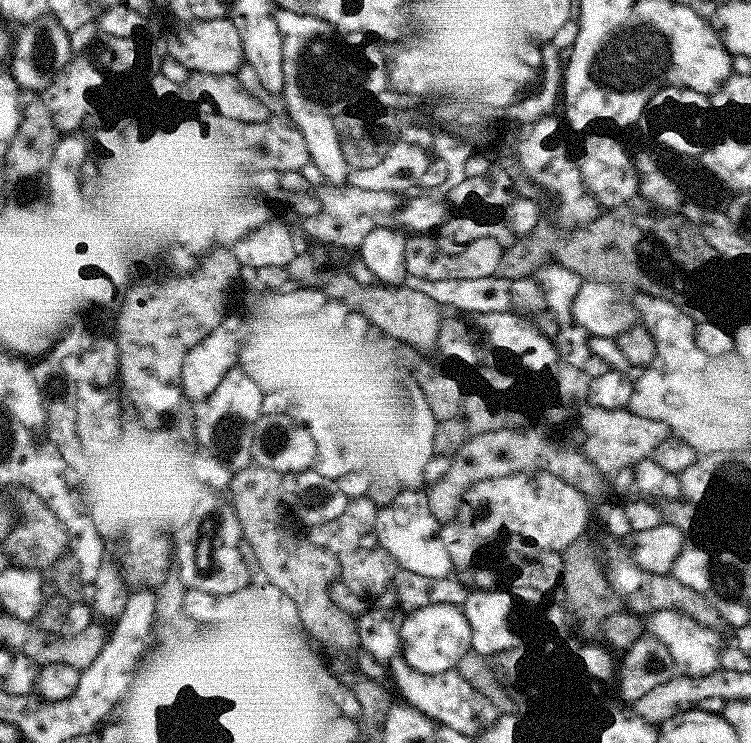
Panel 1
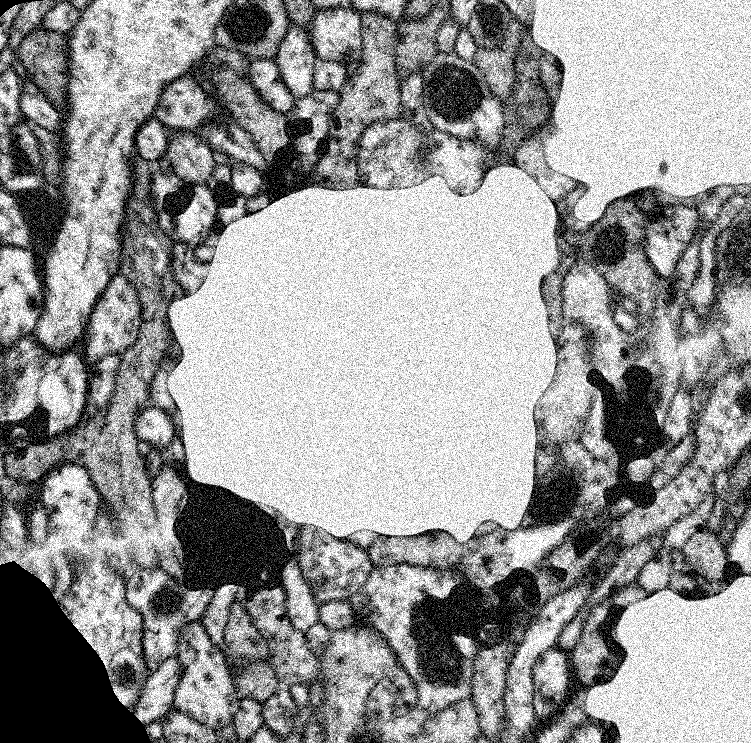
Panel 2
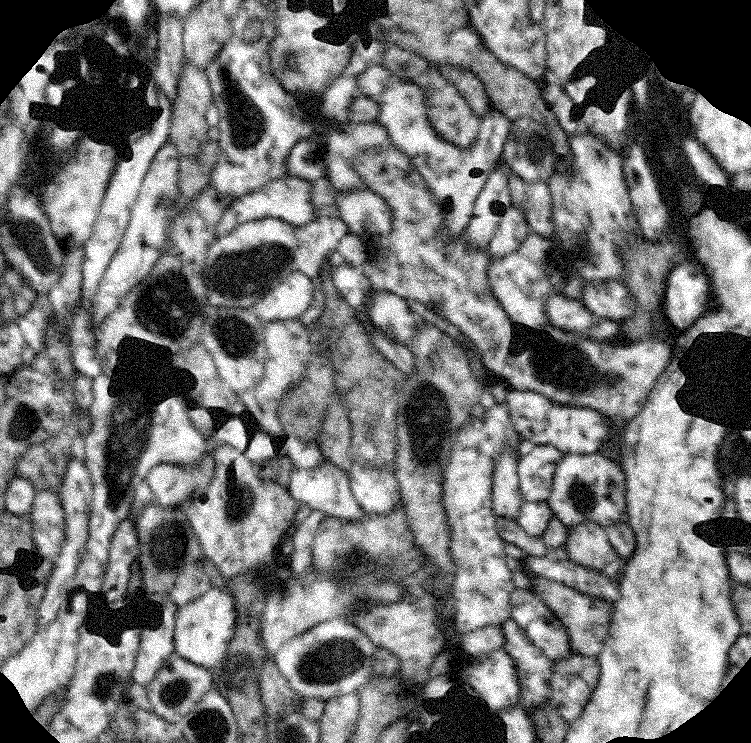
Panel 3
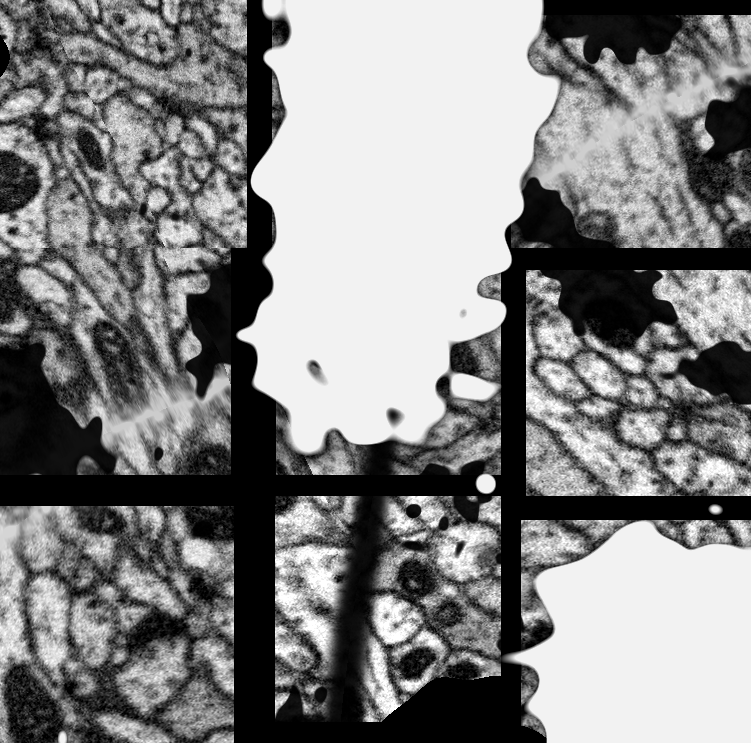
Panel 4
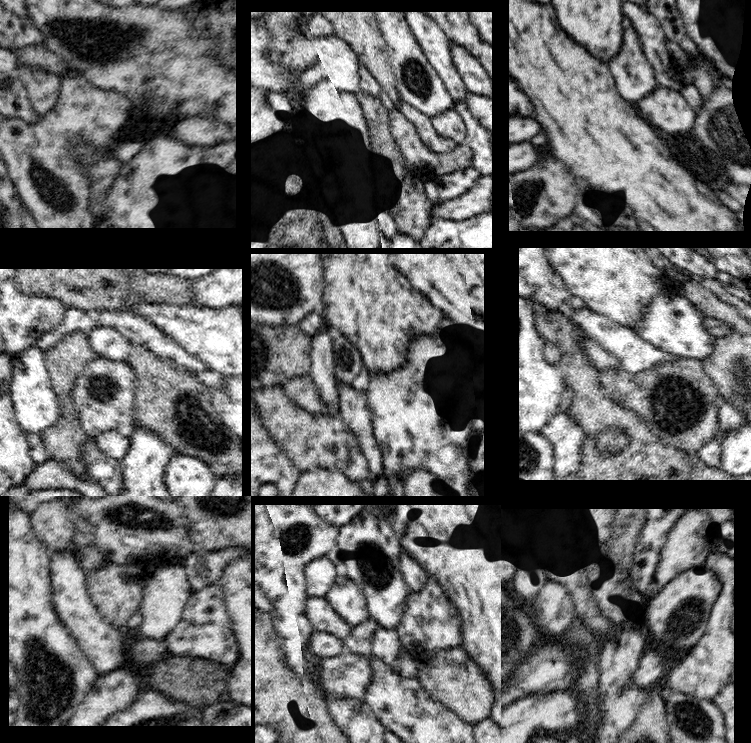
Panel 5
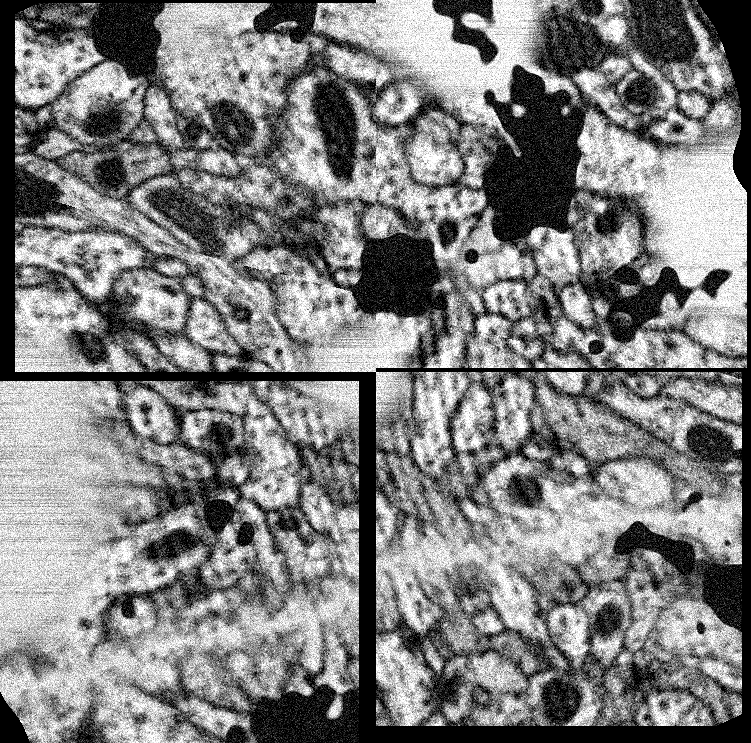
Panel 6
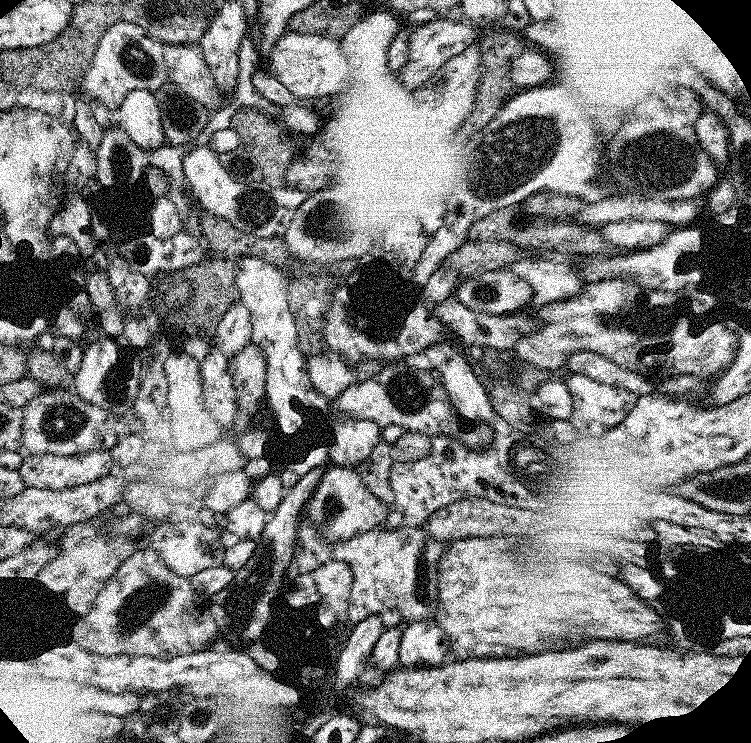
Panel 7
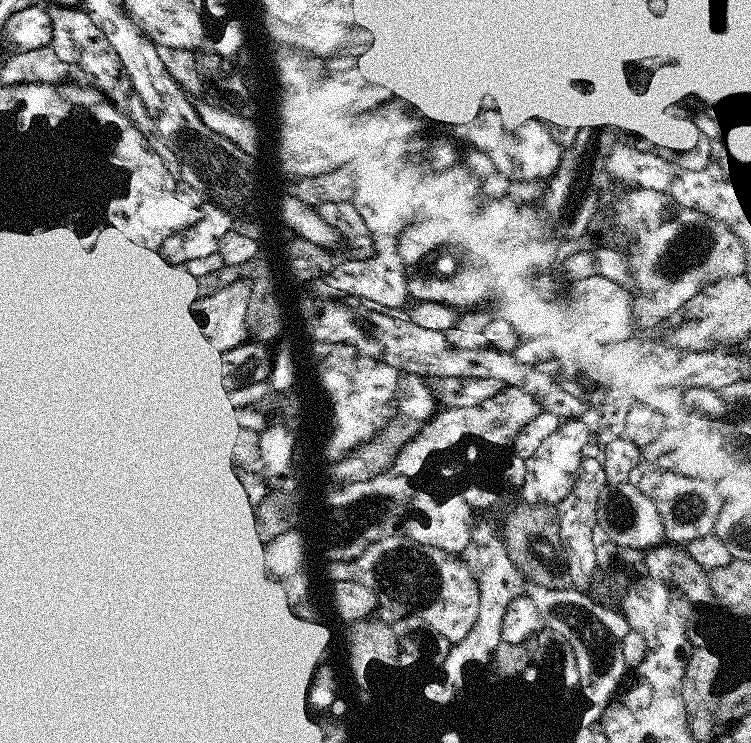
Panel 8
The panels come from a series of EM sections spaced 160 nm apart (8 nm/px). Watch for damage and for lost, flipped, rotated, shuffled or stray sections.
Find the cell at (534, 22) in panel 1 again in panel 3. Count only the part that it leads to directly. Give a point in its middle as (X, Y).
(726, 130)

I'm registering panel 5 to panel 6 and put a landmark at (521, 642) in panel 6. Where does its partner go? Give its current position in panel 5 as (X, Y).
(127, 478)

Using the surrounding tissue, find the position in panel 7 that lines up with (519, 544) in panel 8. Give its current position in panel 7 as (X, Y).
(186, 282)

